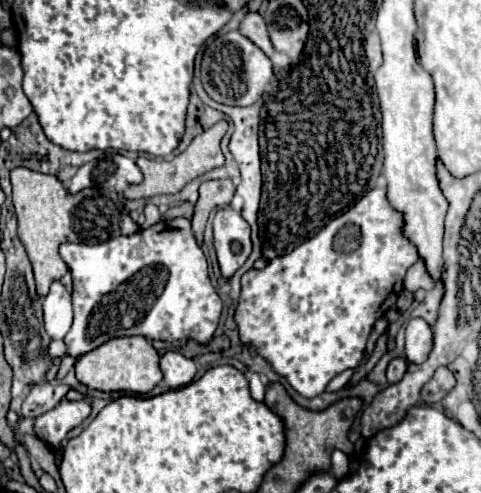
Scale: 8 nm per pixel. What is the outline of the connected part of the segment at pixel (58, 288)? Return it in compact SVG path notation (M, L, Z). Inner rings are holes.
M52 282L44 300L44 328L50 338L64 338L72 326L72 302L70 292L62 282Z

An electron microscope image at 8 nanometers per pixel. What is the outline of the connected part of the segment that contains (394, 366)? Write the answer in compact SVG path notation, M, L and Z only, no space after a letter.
M394 358L394 360L390 362L388 370L386 370L386 374L388 374L388 384L396 384L396 382L400 382L400 378L404 376L404 372L406 372L406 360L402 360L402 358Z

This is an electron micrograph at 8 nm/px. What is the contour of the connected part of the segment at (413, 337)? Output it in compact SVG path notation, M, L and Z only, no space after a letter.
M412 318L406 326L406 358L414 364L422 364L432 350L432 328L422 318Z

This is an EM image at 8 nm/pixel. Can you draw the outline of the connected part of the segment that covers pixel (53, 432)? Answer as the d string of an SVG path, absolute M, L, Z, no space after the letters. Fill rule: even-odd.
M64 400L46 414L40 414L34 420L34 432L40 440L50 444L52 448L60 448L60 442L66 438L66 434L82 424L90 416L90 404L84 400Z

